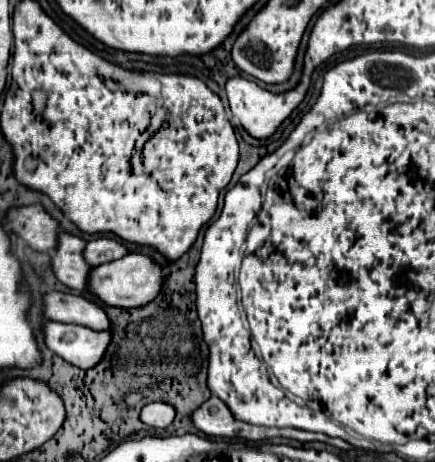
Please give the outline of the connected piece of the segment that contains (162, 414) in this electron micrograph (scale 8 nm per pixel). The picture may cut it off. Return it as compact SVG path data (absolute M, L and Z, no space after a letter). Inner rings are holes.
M149 403L141 411L141 421L145 425L157 427L157 429L169 427L173 423L173 419L175 419L175 407L167 405L167 403Z

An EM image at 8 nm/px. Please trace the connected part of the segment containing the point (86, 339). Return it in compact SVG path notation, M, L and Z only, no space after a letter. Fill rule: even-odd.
M55 323L45 325L45 341L51 351L55 351L65 361L79 369L93 369L107 351L111 343L109 331L93 331L79 325Z

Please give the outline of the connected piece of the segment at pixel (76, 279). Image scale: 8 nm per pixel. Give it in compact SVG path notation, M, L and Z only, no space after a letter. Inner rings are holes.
M59 233L59 247L51 255L53 259L53 271L61 283L65 283L71 289L85 291L87 289L87 277L93 267L87 265L83 257L87 241L69 233Z

